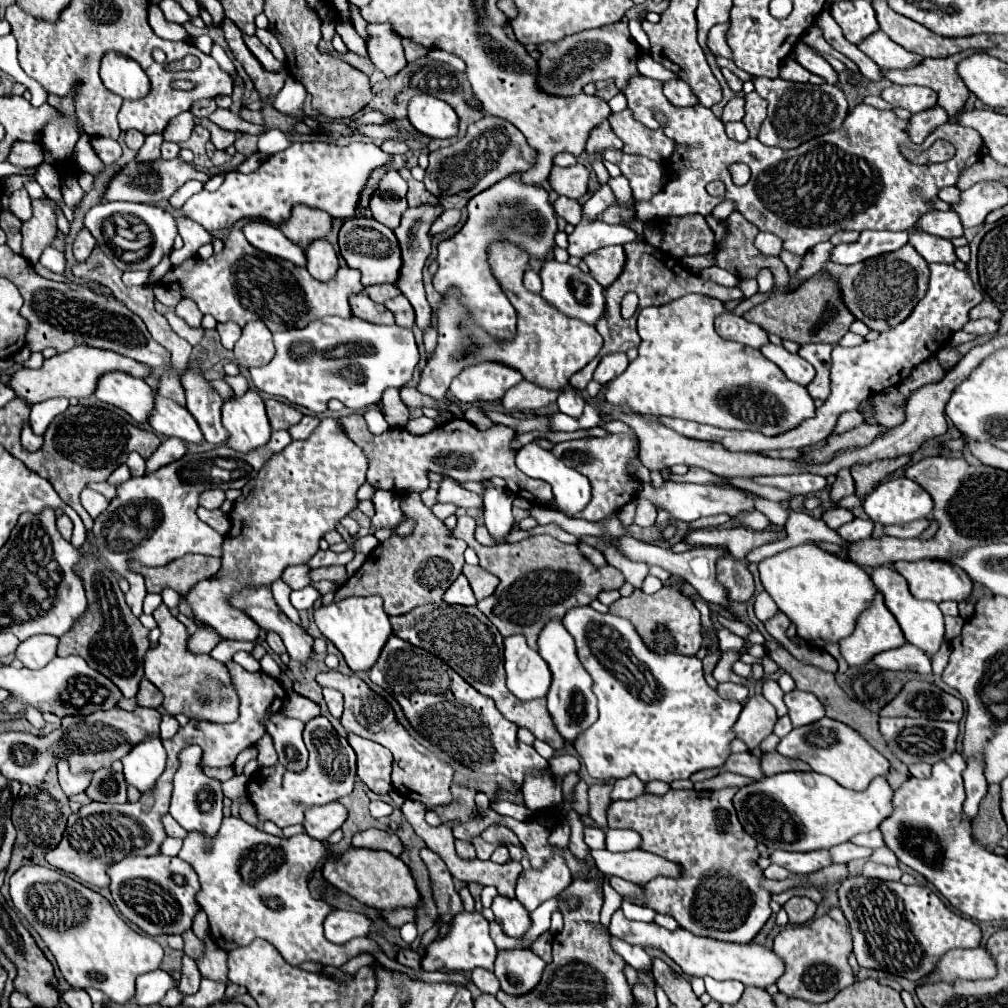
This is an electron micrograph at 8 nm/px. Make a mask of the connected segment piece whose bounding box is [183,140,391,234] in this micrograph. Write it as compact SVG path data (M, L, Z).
M353 140L345 146L333 142L297 142L283 152L269 156L263 166L251 174L227 172L223 184L215 192L201 190L193 194L183 204L183 212L211 234L229 228L239 218L259 218L281 224L289 218L291 206L299 202L325 210L333 218L351 218L371 170L389 164L389 160L391 156L377 144L363 140Z

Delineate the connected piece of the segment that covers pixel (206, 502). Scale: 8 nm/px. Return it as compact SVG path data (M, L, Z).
M207 490L201 494L199 498L199 504L207 510L215 510L215 508L221 508L221 504L225 502L225 492L223 490Z

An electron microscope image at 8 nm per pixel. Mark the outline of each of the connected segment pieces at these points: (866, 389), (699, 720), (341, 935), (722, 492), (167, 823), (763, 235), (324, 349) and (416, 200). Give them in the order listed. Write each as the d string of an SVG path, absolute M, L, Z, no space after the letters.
M943 263L937 266L931 264L929 268L931 268L931 280L925 298L915 306L917 310L913 310L913 314L905 322L901 322L893 330L879 334L879 338L873 342L863 342L861 346L855 348L841 348L841 346L833 348L831 392L825 398L823 406L817 408L815 418L805 420L801 426L785 434L779 434L777 438L765 438L763 434L757 432L731 432L731 430L721 430L721 428L713 428L697 422L685 422L677 418L675 420L657 418L657 416L651 418L657 422L665 422L669 428L689 438L719 442L729 452L759 452L759 450L779 450L779 448L801 450L825 440L833 432L835 420L841 412L855 410L857 404L871 394L879 394L891 386L899 386L905 378L911 376L915 366L935 356L951 340L951 336L969 322L969 310L983 300L983 296L975 290L973 280L969 278L967 272L959 272L955 266Z
M591 606L569 610L563 618L563 626L575 640L577 656L583 668L591 674L593 692L599 700L599 720L575 742L575 750L593 778L611 782L611 778L619 780L635 774L645 784L651 780L671 784L673 780L689 778L693 772L725 764L731 754L731 740L735 738L733 724L737 722L743 706L721 698L717 690L705 682L699 658L679 656L673 652L657 654L643 644L629 620L613 614L599 614Z
M335 910L331 912L325 922L325 938L333 944L345 944L353 938L367 936L371 928L371 920L363 914L357 912L347 912L347 910Z
M641 482L641 490L637 498L649 498L653 504L663 506L673 520L683 520L683 522L693 522L701 516L713 516L713 514L727 514L729 518L737 518L745 512L755 510L755 498L753 494L747 494L737 488L723 488L723 486L703 486L703 484L675 484L675 482L665 482L661 488L653 488L649 482Z
M171 814L163 816L163 828L165 828L167 836L173 836L173 838L185 838L187 836L187 832L181 830L181 826L177 826L177 822L171 818Z
M759 232L757 238L755 238L755 246L763 254L771 254L771 256L779 256L781 250L783 250L781 240L775 234L769 234L769 232Z
M357 316L317 318L301 330L275 332L273 344L277 350L273 360L265 366L249 368L255 388L287 398L293 406L307 408L311 414L323 414L331 398L361 412L377 404L387 388L405 386L419 362L415 336L409 328L397 324L379 326Z
M401 168L399 174L401 174L401 176L405 178L405 182L409 184L409 192L407 192L407 202L409 202L409 206L421 206L421 202L437 202L437 198L433 198L433 194L427 192L425 184L423 184L423 182L417 182L417 180L411 176L409 168Z

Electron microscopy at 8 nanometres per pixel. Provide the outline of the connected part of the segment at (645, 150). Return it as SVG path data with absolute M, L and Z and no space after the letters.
M623 110L619 114L613 114L609 118L613 132L623 140L623 152L627 154L639 154L647 156L655 162L663 162L673 154L673 142L665 138L659 130L645 130L631 114L629 110Z

